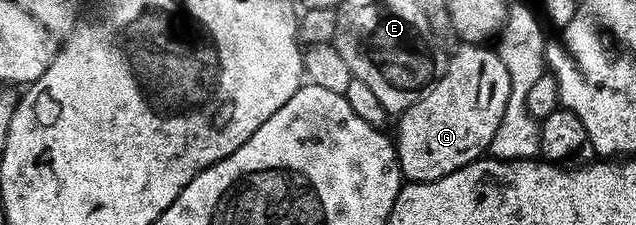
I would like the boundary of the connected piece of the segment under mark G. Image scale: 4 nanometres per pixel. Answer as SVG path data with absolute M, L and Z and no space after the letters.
M462 43L457 50L417 101L400 113L395 147L406 181L438 180L482 159L505 113L511 77L500 56L480 44Z

